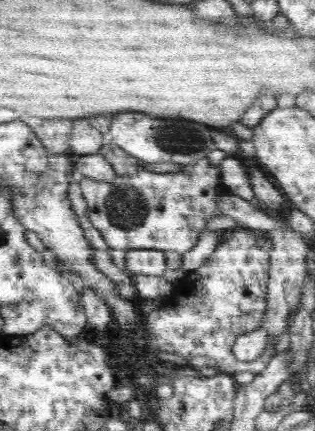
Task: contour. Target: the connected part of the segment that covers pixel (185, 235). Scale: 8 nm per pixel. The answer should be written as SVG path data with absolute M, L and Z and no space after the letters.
M107 140L99 153L111 163L112 170L116 172L116 179L114 182L102 182L84 177L79 185L87 202L87 219L90 220L94 230L102 233L109 248L125 251L172 250L183 255L194 248L199 241L199 234L207 229L207 220L222 215L217 202L222 193L230 193L230 191L223 184L220 166L210 165L207 158L192 165L180 165L184 172L156 174L144 170L143 162L124 152L111 140Z

